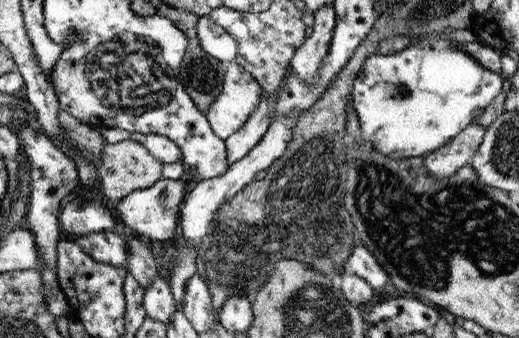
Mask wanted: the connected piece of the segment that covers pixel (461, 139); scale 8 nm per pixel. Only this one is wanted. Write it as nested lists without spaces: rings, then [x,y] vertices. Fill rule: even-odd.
[[[476,120],[471,122],[447,145],[423,157],[427,171],[435,177],[449,177],[455,175],[461,167],[469,166],[485,132],[486,128],[479,125]]]

